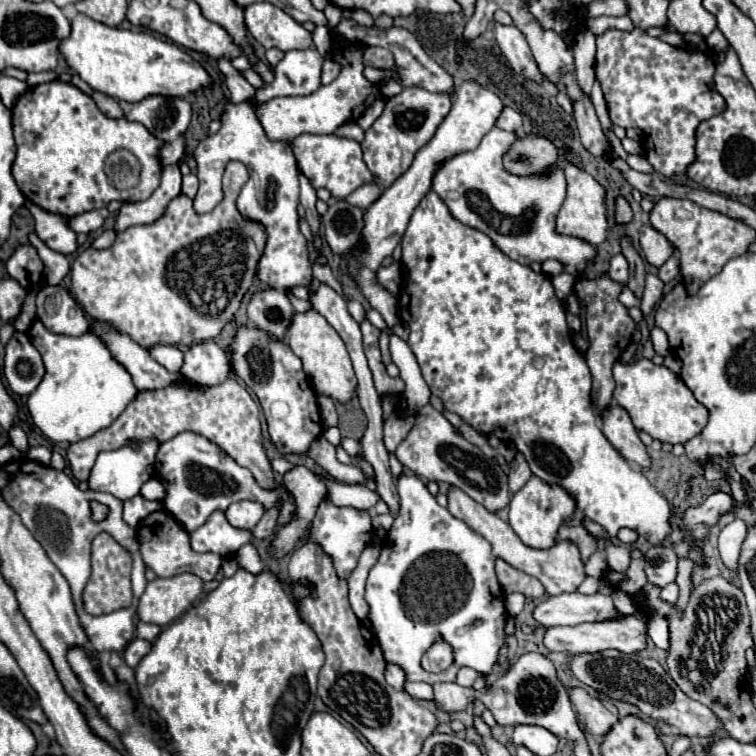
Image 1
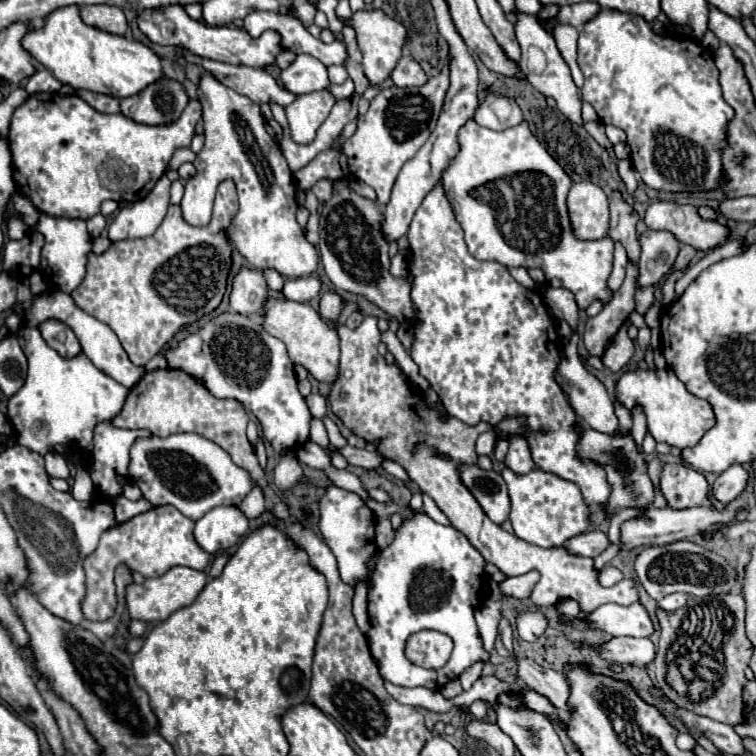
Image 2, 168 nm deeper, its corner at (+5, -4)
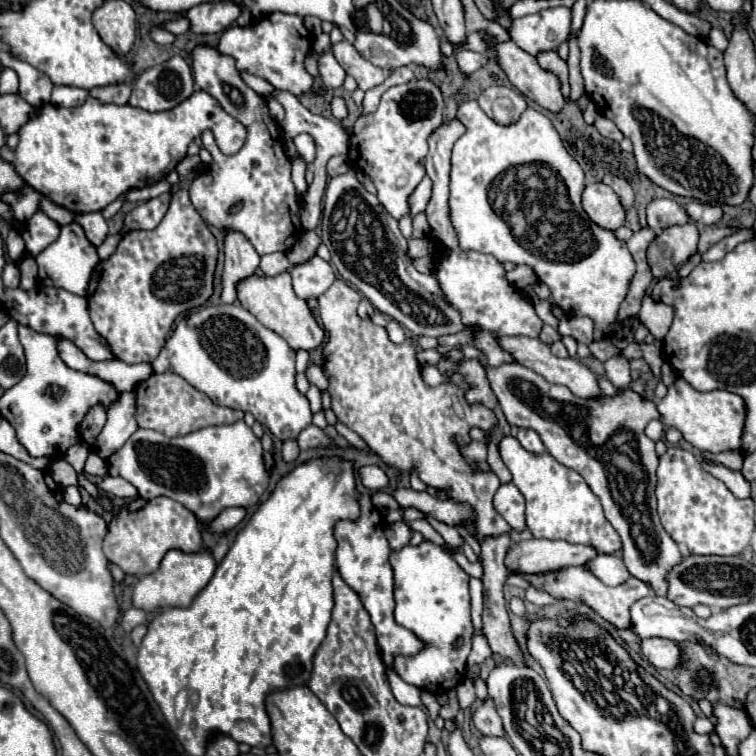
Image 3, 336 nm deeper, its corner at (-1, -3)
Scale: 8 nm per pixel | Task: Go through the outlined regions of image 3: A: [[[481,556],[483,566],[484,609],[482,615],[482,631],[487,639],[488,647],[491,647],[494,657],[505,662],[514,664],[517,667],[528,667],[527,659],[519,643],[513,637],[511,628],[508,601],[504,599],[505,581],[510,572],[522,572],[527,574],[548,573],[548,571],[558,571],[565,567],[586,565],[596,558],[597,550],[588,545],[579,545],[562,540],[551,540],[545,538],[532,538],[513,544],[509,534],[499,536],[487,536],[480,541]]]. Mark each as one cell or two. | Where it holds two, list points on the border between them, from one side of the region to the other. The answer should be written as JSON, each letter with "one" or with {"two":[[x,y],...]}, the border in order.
{"A":{"two":[[513,544],[506,552],[504,558],[504,564],[509,572]]}}

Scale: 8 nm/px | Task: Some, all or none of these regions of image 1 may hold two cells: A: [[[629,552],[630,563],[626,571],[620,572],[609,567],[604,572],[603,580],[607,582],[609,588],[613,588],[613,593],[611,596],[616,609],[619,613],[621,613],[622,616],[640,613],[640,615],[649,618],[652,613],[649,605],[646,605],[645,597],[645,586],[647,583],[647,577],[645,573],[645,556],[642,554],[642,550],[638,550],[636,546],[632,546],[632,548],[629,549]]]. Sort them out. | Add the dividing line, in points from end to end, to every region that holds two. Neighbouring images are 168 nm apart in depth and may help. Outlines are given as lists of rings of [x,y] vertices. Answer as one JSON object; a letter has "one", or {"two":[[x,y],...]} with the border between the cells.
{"A":{"two":[[613,591],[623,591],[630,598],[637,612]]}}

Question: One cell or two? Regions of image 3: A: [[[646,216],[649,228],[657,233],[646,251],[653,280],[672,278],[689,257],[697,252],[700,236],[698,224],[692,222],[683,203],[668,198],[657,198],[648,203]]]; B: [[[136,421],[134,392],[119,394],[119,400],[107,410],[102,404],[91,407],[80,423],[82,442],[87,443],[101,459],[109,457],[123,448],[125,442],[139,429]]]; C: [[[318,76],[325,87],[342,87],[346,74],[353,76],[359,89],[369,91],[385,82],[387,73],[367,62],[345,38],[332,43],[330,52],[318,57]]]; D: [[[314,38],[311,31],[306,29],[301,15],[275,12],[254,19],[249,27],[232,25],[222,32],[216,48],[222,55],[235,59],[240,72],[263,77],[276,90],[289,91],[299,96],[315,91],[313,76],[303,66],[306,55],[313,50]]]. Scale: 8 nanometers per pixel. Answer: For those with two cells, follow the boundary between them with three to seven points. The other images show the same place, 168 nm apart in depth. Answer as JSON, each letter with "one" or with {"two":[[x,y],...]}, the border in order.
{"A":{"two":[[691,222],[667,226],[657,233]]},"B":{"two":[[106,410],[102,429],[91,447]]},"C":{"two":[[329,52],[337,62],[346,73]]},"D":"one"}

